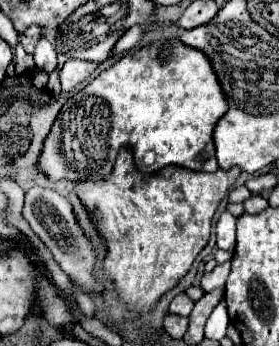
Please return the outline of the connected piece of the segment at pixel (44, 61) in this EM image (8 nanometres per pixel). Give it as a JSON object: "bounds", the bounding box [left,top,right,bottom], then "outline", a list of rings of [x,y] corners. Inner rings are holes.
{"bounds":[35,38,57,74],"outline":[[[41,38],[41,42],[37,42],[35,46],[35,64],[39,70],[51,74],[57,68],[57,52],[55,48],[47,42],[47,38]]]}

